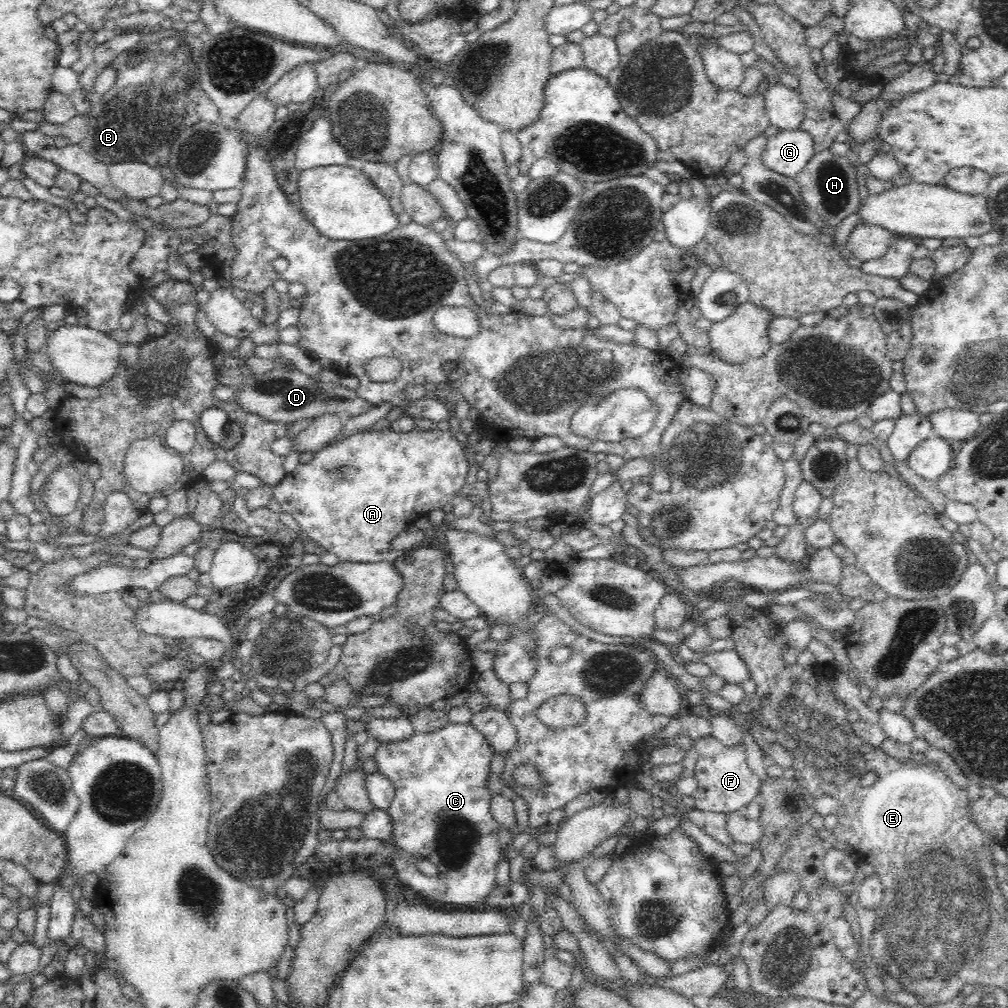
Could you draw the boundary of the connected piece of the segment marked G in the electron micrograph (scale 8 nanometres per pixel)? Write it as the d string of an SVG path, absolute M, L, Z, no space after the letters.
M800 128L784 130L768 138L764 163L770 171L794 179L806 170L814 154L816 146L812 135Z

